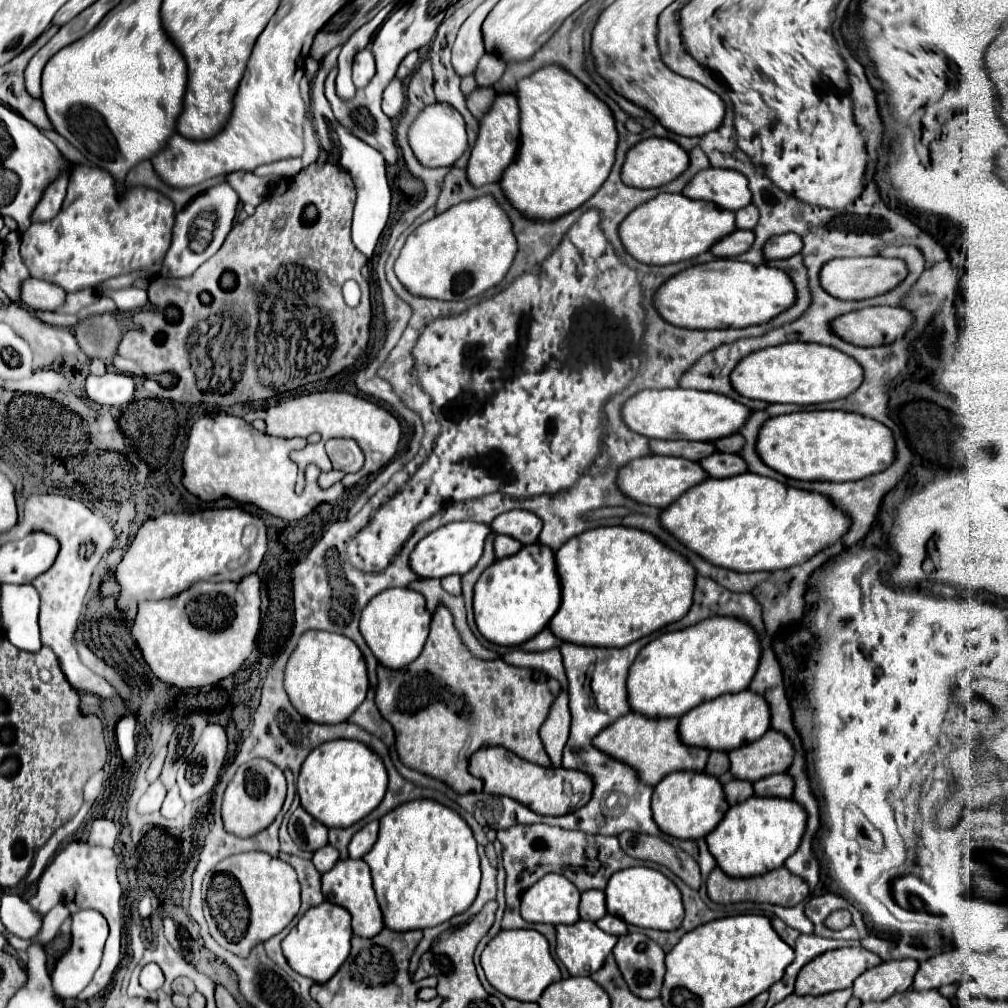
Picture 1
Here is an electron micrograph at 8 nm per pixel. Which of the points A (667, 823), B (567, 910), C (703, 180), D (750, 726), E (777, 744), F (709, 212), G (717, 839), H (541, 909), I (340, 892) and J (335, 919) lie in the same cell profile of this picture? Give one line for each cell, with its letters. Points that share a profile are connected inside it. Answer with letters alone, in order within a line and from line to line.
A
B H
C
D
E
F
G
I
J

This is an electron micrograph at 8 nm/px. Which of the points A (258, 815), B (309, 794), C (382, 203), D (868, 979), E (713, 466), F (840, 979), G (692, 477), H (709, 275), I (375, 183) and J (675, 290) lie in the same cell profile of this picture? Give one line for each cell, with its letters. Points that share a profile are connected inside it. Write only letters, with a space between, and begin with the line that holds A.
A
B
C I
D
E
F
G
H J

